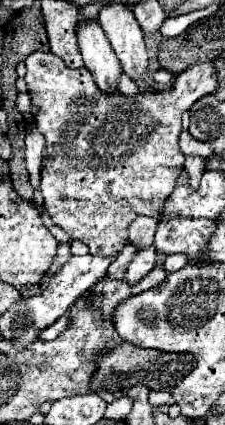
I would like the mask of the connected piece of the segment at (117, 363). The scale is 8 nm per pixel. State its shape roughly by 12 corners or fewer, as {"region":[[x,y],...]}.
{"region":[[124,342],[98,360],[104,400],[138,382],[172,392],[196,358]]}

